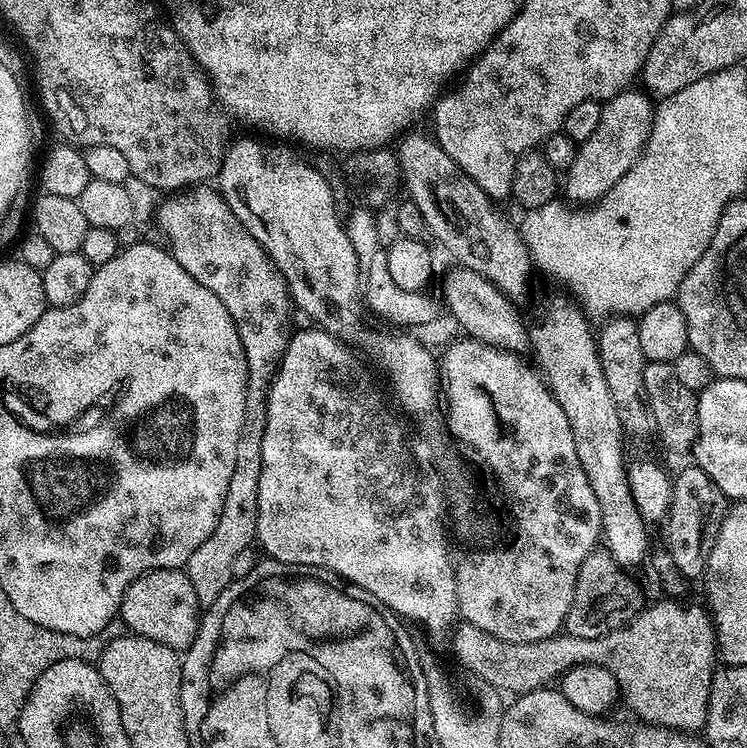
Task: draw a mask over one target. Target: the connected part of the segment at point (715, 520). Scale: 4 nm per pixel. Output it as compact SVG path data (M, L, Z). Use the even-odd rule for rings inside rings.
M689 466L672 480L672 501L664 528L664 540L668 543L666 553L673 560L679 573L688 580L699 579L708 565L714 538L724 521L726 497L713 480L701 468Z

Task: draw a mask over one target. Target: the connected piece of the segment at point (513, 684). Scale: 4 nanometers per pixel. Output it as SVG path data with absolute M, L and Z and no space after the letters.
M672 598L662 600L664 601L661 604L649 603L630 623L623 624L618 630L606 634L603 638L578 638L557 634L550 638L542 638L538 642L496 644L496 680L488 684L504 694L533 692L535 688L551 685L575 664L597 664L614 674L614 678L620 684L623 703L628 703L636 715L633 717L649 724L659 724L677 730L703 729L708 719L710 682L713 672L718 667L716 629L711 615L701 605L701 609L696 604L687 608L682 604L684 602L677 602Z

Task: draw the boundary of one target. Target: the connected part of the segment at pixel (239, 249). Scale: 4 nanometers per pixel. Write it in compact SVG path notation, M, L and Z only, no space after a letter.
M192 186L187 190L177 191L164 198L160 209L156 212L156 220L160 223L160 232L165 236L166 247L171 252L178 266L194 278L194 282L202 282L206 290L218 294L222 306L236 323L238 334L242 338L242 346L246 354L248 377L246 378L246 414L242 418L242 434L238 434L238 454L234 461L234 474L230 477L230 487L226 489L226 502L222 502L222 514L218 518L218 526L214 526L214 534L190 554L186 571L190 578L190 586L194 586L194 594L198 594L201 606L212 604L222 590L231 584L232 565L234 558L242 550L253 547L256 540L256 527L258 526L258 478L262 478L262 434L266 430L266 410L268 409L268 392L276 378L276 371L280 369L282 358L288 349L288 342L292 339L294 325L292 313L294 305L292 296L288 292L288 284L278 266L268 257L266 250L238 222L238 218L230 210L219 191L212 186Z

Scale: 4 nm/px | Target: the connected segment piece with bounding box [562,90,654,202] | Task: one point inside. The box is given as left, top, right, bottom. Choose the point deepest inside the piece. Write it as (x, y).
(626, 123)

